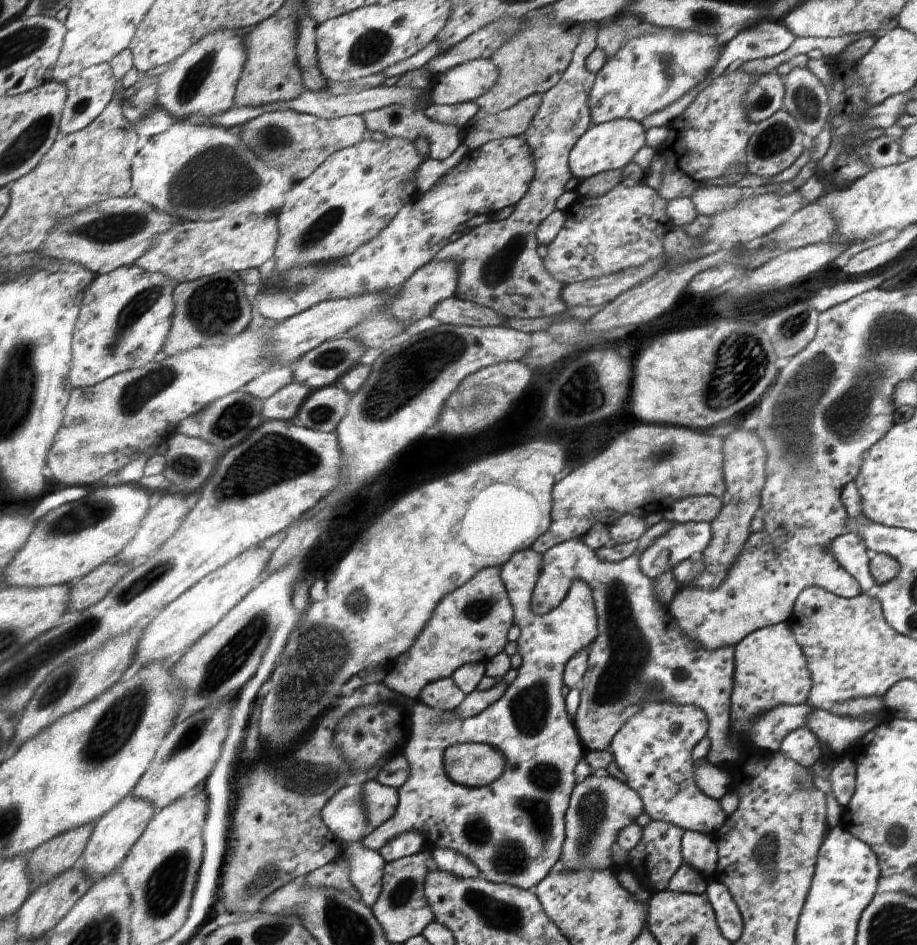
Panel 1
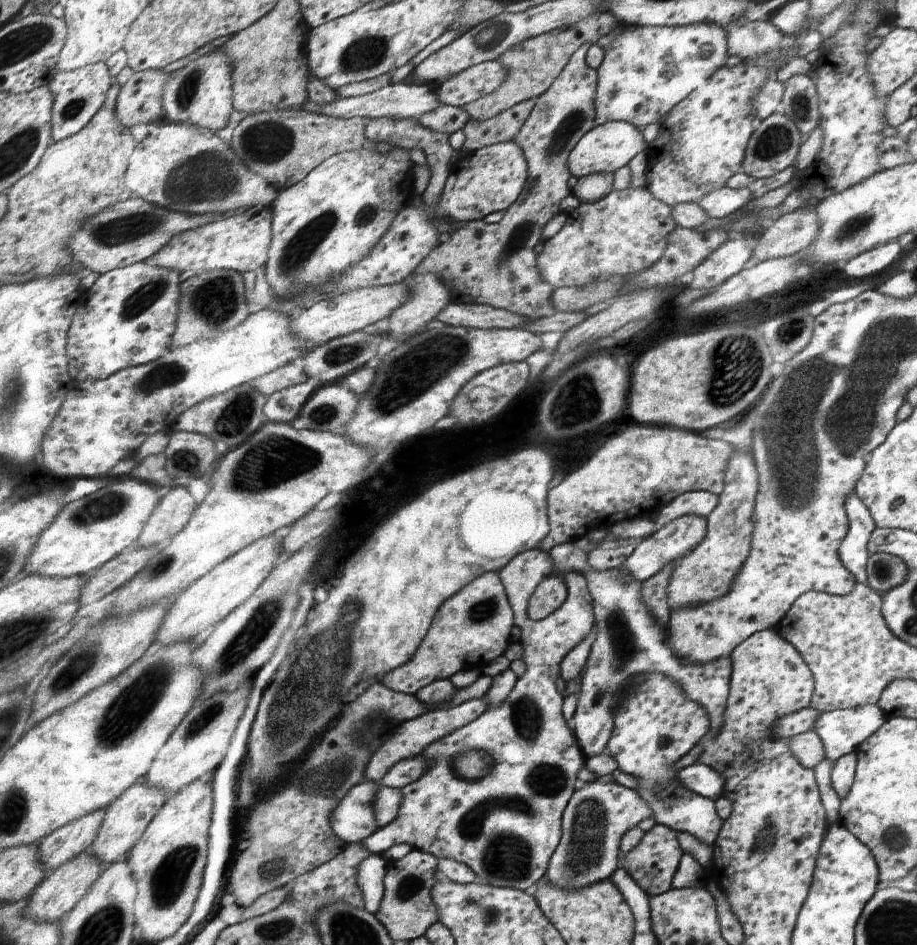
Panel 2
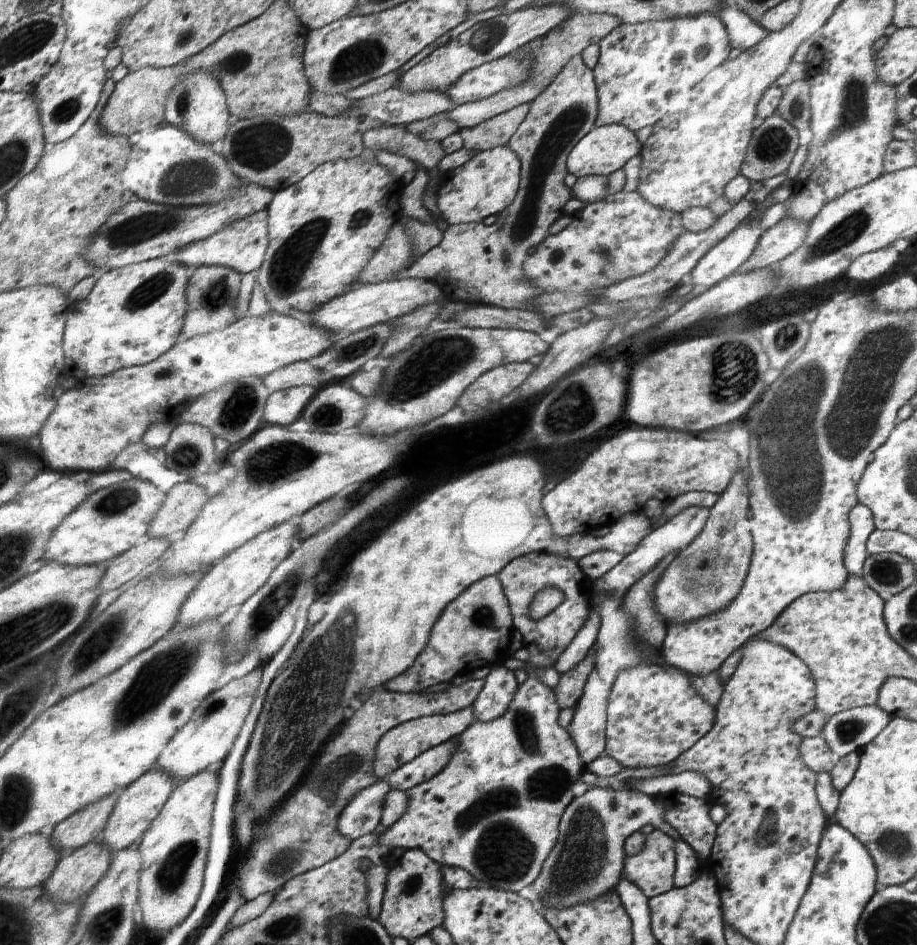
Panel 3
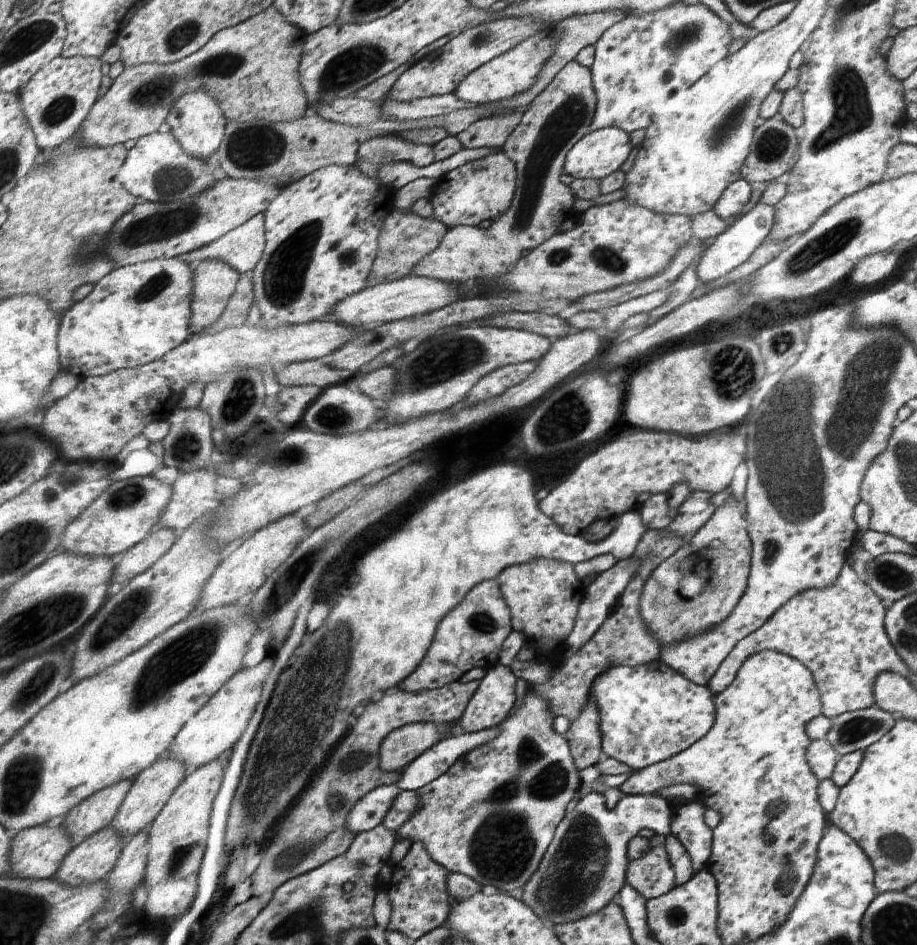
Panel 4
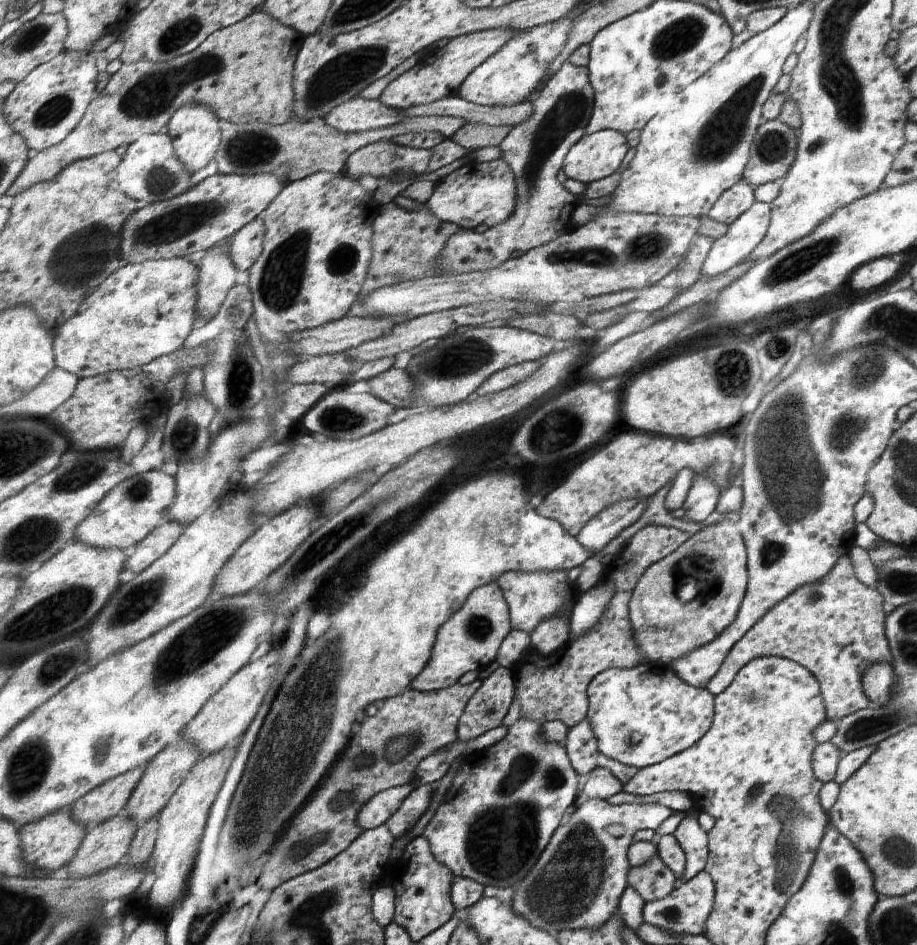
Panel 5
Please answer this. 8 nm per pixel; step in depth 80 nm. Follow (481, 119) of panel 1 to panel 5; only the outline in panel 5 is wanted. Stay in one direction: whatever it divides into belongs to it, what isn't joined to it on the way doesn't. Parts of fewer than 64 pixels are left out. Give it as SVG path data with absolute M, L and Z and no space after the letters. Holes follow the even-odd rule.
M464 123L464 126L461 126L450 139L462 148L495 147L500 146L510 129L510 127Z

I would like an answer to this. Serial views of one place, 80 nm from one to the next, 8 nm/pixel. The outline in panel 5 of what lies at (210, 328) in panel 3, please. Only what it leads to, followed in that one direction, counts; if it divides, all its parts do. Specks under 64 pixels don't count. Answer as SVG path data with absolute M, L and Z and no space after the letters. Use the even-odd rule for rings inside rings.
M228 240L204 253L198 264L201 278L197 282L197 309L200 320L210 320L216 316L230 290L237 284L238 268L230 258Z

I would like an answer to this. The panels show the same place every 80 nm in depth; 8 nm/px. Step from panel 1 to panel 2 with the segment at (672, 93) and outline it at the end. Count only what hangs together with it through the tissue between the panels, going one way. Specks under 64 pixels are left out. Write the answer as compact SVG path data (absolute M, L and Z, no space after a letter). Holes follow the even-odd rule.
M718 24L686 26L627 26L606 48L605 60L597 70L596 124L609 121L632 122L645 129L696 88L703 88L712 74L727 64L726 29Z

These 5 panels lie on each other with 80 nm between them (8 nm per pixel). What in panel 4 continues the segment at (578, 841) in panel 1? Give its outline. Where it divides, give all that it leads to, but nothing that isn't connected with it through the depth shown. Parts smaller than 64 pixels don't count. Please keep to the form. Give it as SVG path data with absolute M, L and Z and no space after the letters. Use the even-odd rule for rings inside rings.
M595 791L582 796L557 826L552 844L522 888L521 901L549 928L600 913L628 883L629 842L644 828L663 838L672 834L672 812L669 800L658 794L624 795L613 806Z

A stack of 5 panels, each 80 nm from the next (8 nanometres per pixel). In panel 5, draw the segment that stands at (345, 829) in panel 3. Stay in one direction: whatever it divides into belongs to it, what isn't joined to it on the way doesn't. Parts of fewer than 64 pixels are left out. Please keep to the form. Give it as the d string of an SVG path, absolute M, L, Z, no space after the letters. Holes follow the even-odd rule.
M400 785L391 786L376 796L372 796L358 812L356 823L363 830L375 829L385 822L398 810L401 802L413 791L414 786Z

